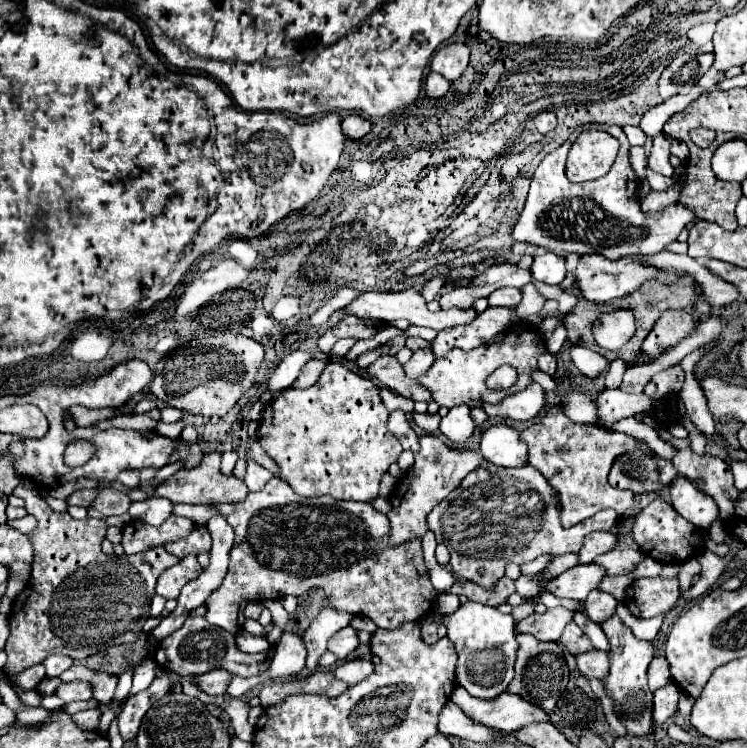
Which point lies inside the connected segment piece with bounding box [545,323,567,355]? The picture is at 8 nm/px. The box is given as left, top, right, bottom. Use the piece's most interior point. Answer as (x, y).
(557, 340)

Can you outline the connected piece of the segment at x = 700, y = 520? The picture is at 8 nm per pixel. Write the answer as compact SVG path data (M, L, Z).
M681 477L669 485L669 501L679 515L701 529L709 529L711 523L719 517L715 501L709 495L701 493L691 481L685 481Z

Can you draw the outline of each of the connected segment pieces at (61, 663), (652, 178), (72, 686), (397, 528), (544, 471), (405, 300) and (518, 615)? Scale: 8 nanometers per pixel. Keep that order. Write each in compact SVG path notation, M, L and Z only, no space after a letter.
M49 655L45 659L45 669L47 669L47 677L59 677L65 669L69 669L75 661L67 655Z
M647 169L647 179L649 179L653 191L663 191L663 189L667 189L673 183L673 179L667 179L667 177L659 175L659 173L653 173L651 169Z
M71 681L71 683L61 683L61 687L55 693L57 697L61 697L63 701L91 701L93 699L93 691L91 685L87 681Z
M423 435L419 439L421 449L415 455L415 465L407 471L407 475L399 483L399 491L393 491L391 505L393 509L387 513L391 521L391 543L399 545L403 541L409 541L413 537L423 537L427 533L427 515L429 511L439 505L453 489L459 487L463 477L479 467L479 463L485 463L481 453L473 449L455 451L449 449L439 437L435 435Z
M551 407L545 417L539 419L539 423L533 423L523 429L519 437L529 447L529 463L537 467L541 475L547 477L551 487L559 493L563 527L573 527L607 507L617 509L619 515L633 507L633 493L613 489L607 481L607 475L617 455L635 447L649 451L645 443L635 441L625 433L603 429L599 425L573 423L561 407Z
M413 285L409 289L403 289L403 291L385 291L385 293L363 293L357 301L353 301L351 305L347 305L345 309L339 309L337 313L331 315L331 325L335 325L339 321L339 317L343 315L357 315L357 317L377 317L381 321L387 321L387 323L393 323L397 319L407 319L411 325L421 325L421 327L431 327L431 329L447 329L447 327L455 327L455 325L467 325L471 323L477 313L472 307L468 310L461 310L452 308L449 310L440 310L437 312L431 312L425 307L425 299L421 295L421 289L423 285Z
M537 597L529 599L529 603L525 603L525 605L515 607L515 609L513 609L513 619L515 619L515 621L521 621L521 619L529 617L529 615L533 613L533 609L535 609L535 599L537 599Z

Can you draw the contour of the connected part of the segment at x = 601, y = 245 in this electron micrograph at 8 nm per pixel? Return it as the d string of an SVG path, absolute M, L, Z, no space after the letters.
M611 125L609 133L619 139L621 147L611 171L591 181L591 185L573 185L565 177L565 159L571 143L583 131L575 129L571 137L555 151L543 157L533 179L525 209L519 223L513 229L515 241L533 243L549 251L575 251L575 253L599 253L609 259L621 259L625 255L653 255L663 251L669 243L677 241L679 233L697 219L697 215L681 205L669 205L657 213L643 213L637 197L631 193L629 171L629 141L621 127Z

